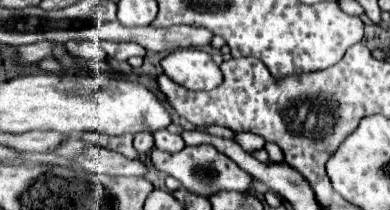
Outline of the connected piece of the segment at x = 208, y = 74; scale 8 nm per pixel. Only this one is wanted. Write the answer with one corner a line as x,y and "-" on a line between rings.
184,48
184,50
170,52
166,58
162,58
160,66
170,80
174,80
176,84
180,84
188,90
212,90
212,88
216,88
216,84
222,82
220,68
212,62
208,52
198,50
198,48

